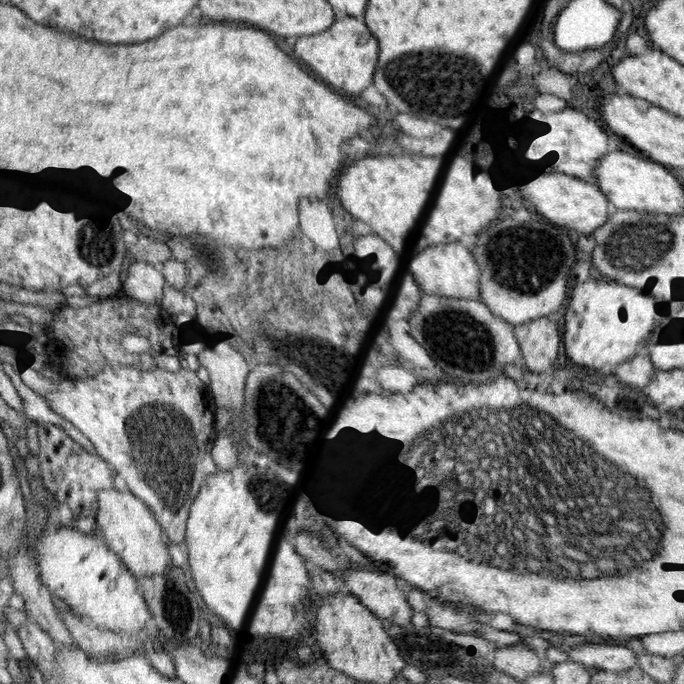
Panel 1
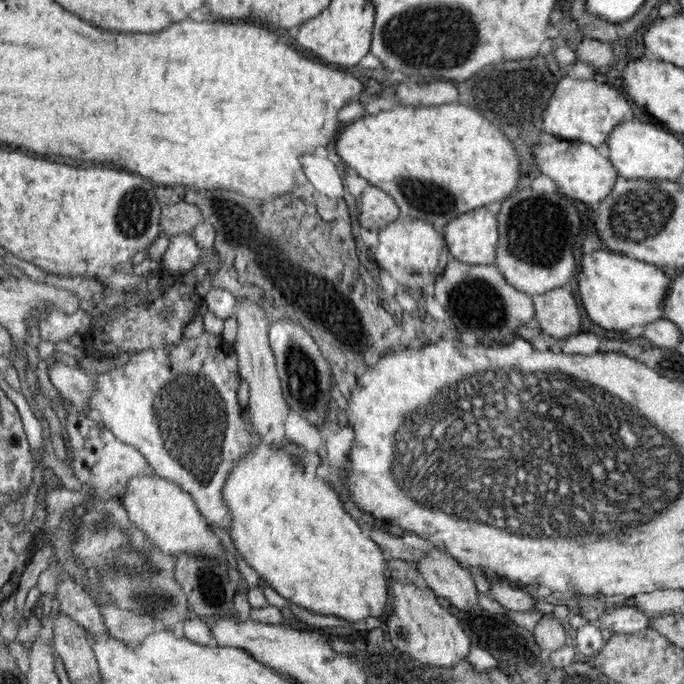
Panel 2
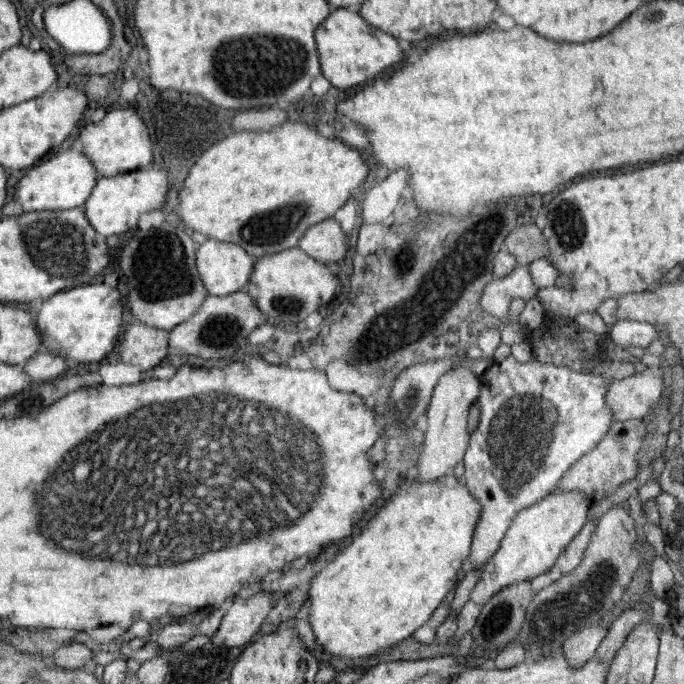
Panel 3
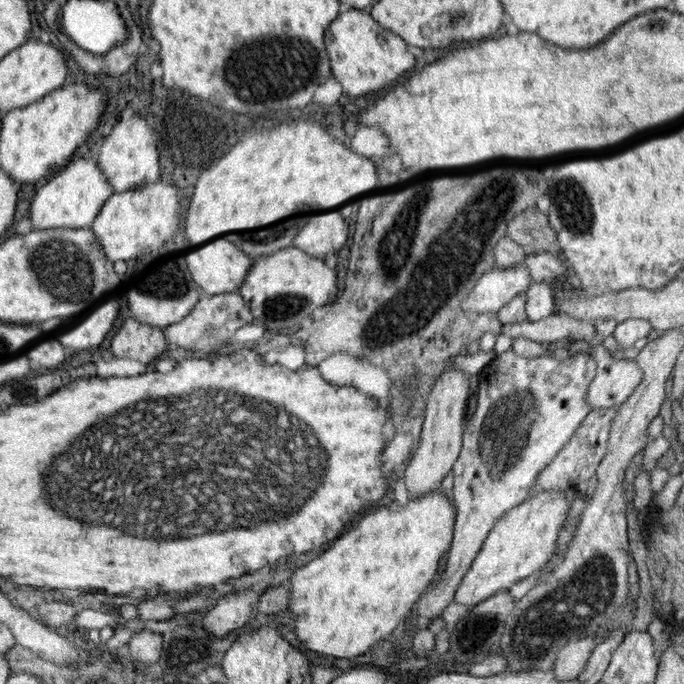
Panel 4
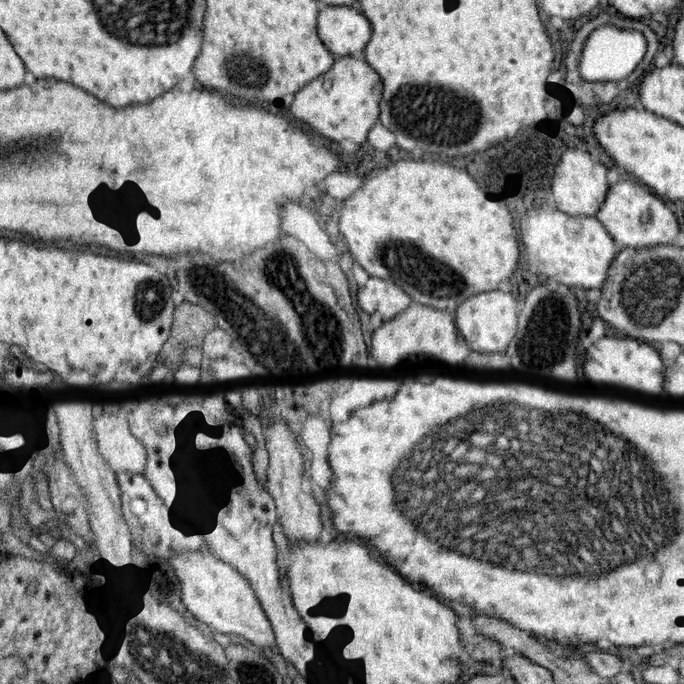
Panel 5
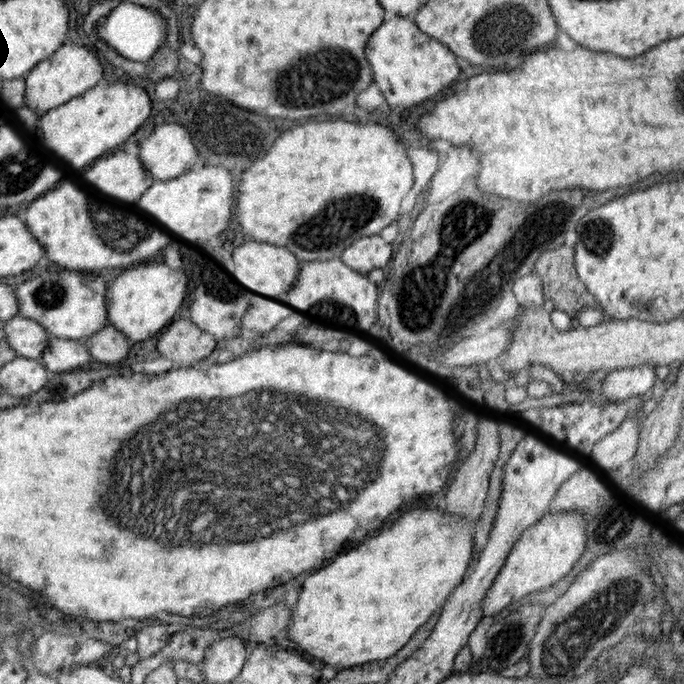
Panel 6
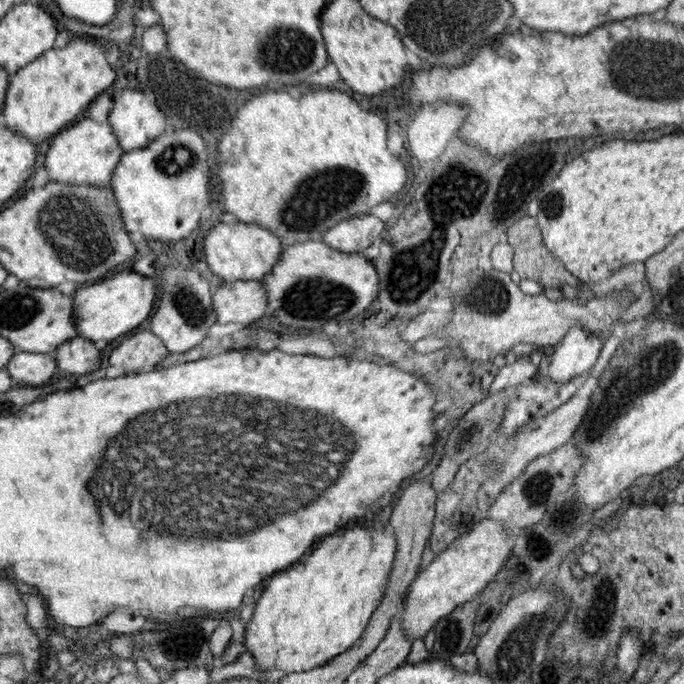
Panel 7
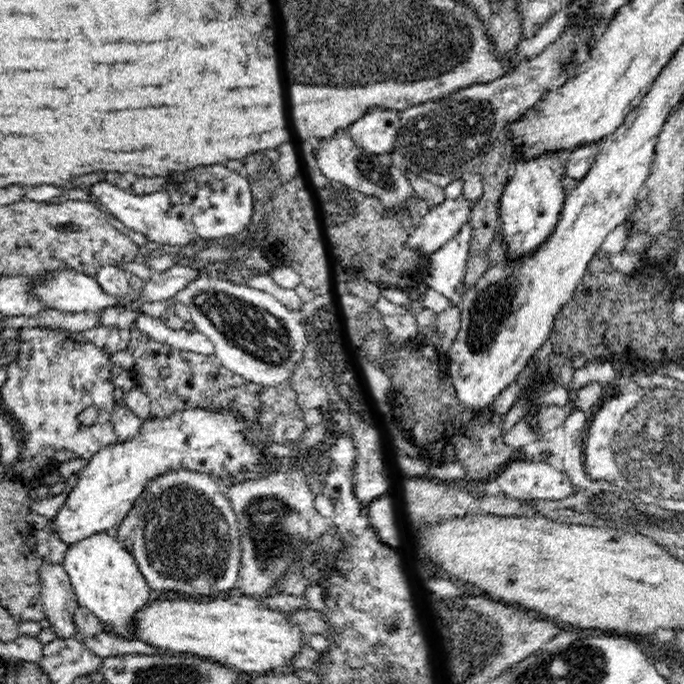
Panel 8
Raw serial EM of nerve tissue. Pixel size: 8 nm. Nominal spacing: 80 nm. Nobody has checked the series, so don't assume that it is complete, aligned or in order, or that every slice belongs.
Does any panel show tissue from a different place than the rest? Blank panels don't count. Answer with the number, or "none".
8

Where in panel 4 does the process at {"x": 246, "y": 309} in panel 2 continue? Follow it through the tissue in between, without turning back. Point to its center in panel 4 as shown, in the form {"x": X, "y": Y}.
{"x": 442, "y": 439}

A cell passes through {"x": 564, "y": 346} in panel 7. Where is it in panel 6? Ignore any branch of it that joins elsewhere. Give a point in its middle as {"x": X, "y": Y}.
{"x": 619, "y": 385}

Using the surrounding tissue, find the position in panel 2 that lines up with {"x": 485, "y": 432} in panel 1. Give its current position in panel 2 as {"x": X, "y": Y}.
{"x": 503, "y": 396}

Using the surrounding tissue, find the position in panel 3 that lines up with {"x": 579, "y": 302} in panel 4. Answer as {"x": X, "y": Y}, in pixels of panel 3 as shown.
{"x": 571, "y": 307}

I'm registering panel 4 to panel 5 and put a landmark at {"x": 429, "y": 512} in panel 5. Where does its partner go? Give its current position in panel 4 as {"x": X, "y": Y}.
{"x": 297, "y": 482}

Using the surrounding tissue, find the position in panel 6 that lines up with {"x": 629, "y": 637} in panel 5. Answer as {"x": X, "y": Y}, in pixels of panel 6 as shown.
{"x": 139, "y": 610}

